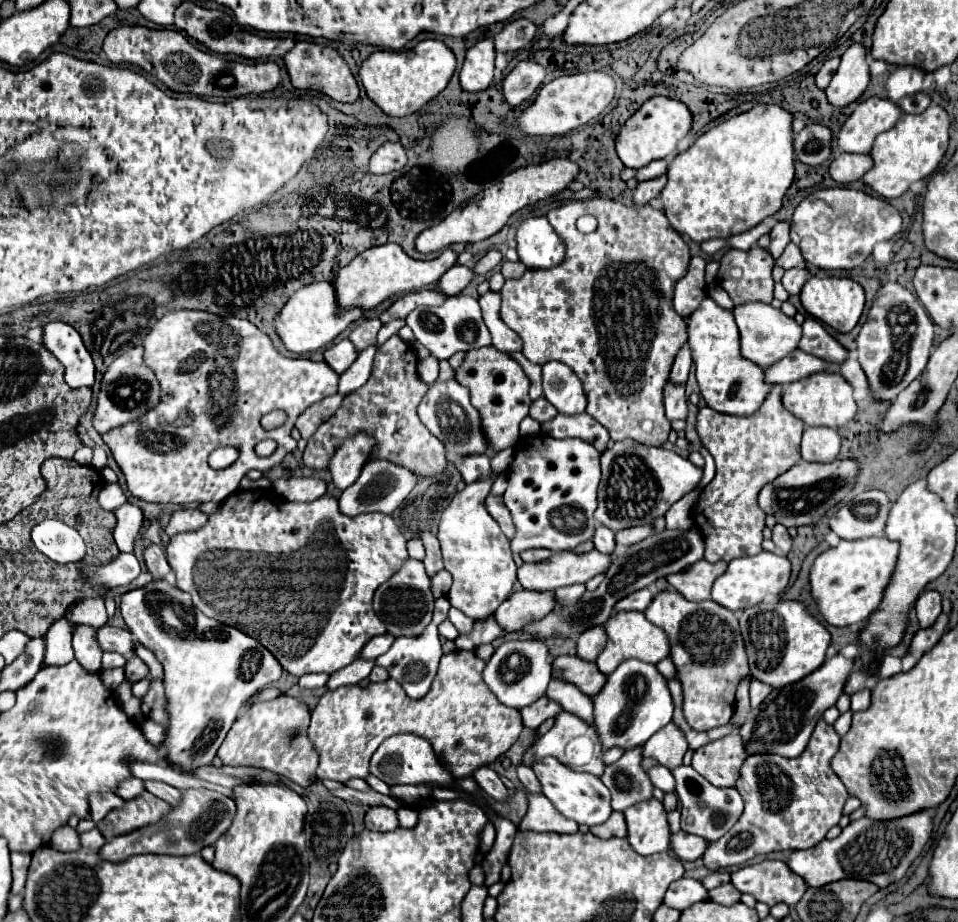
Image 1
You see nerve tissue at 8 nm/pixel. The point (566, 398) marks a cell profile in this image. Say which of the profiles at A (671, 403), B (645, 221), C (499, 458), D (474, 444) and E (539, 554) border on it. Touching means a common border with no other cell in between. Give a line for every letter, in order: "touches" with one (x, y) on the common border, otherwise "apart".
A: apart
B: touches (574, 373)
C: apart
D: apart
E: apart

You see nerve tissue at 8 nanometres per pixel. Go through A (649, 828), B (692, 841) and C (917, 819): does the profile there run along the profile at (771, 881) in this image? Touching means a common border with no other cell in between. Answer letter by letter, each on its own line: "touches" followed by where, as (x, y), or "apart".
A: apart
B: apart
C: touches (796, 873)

